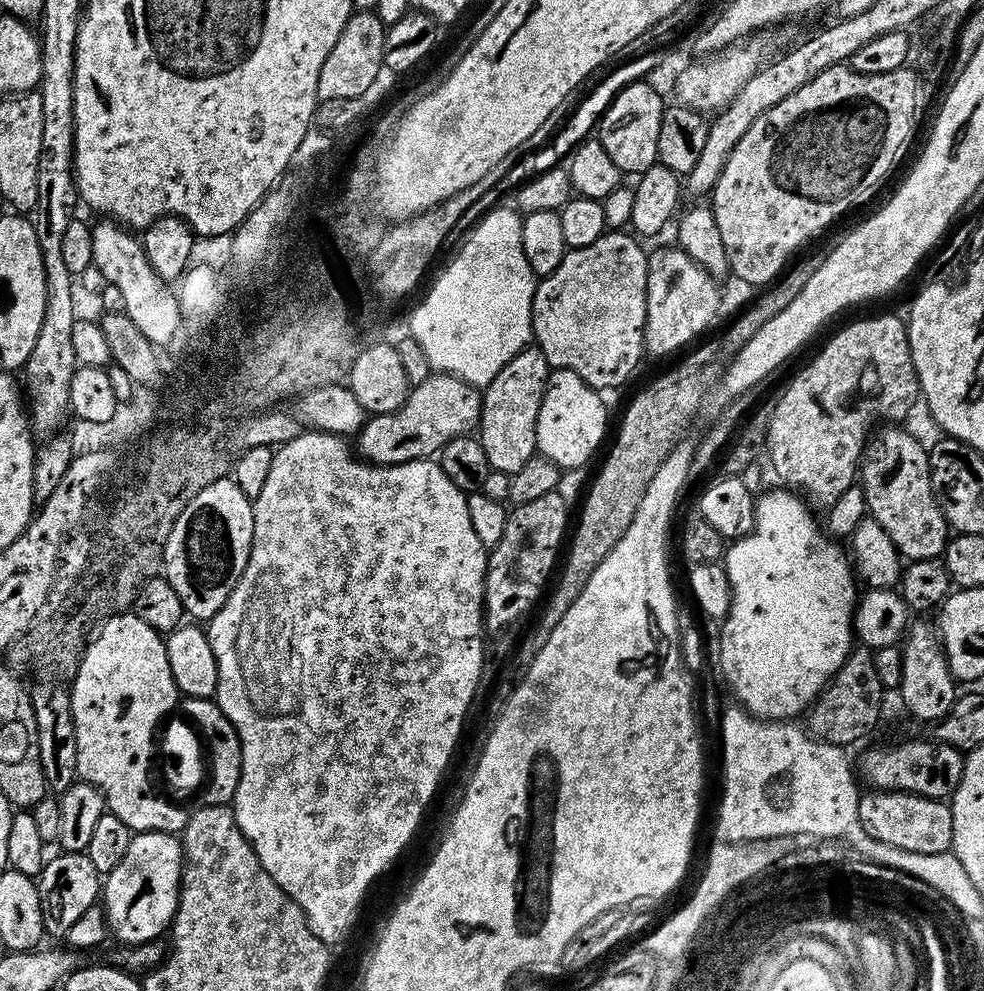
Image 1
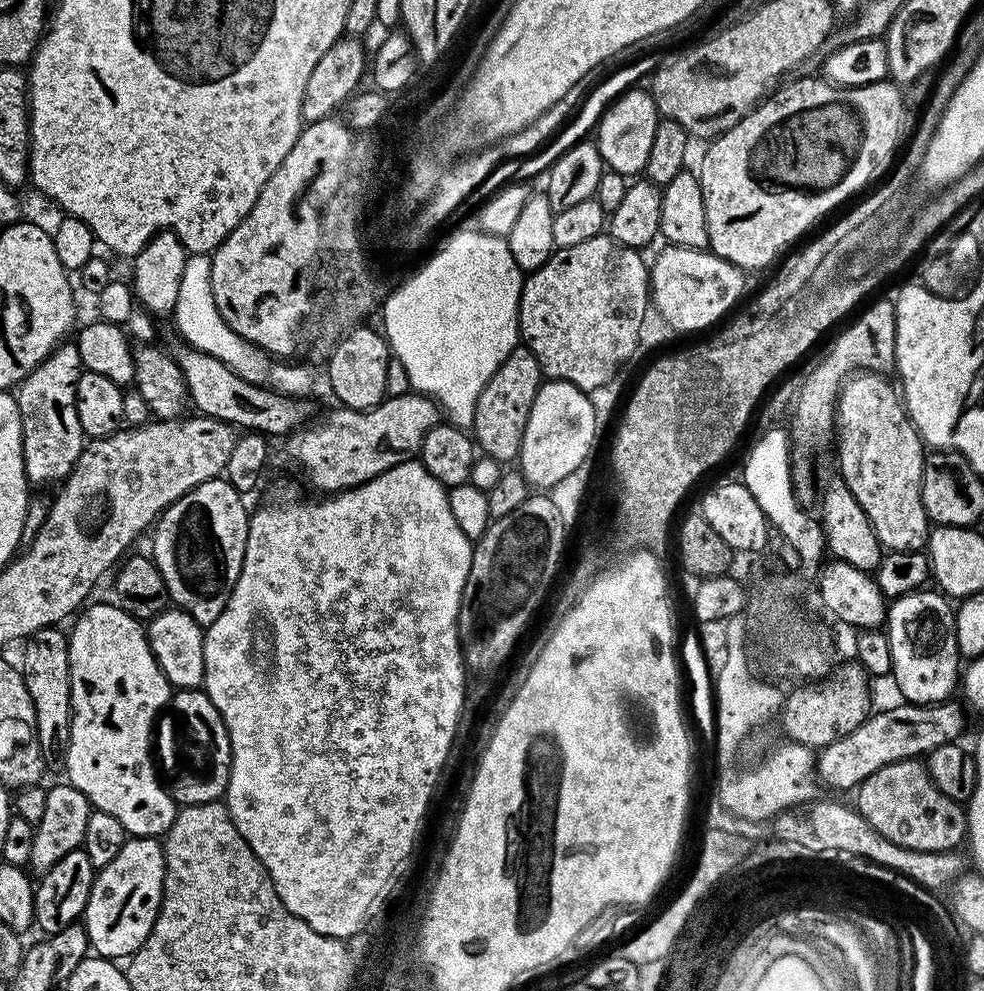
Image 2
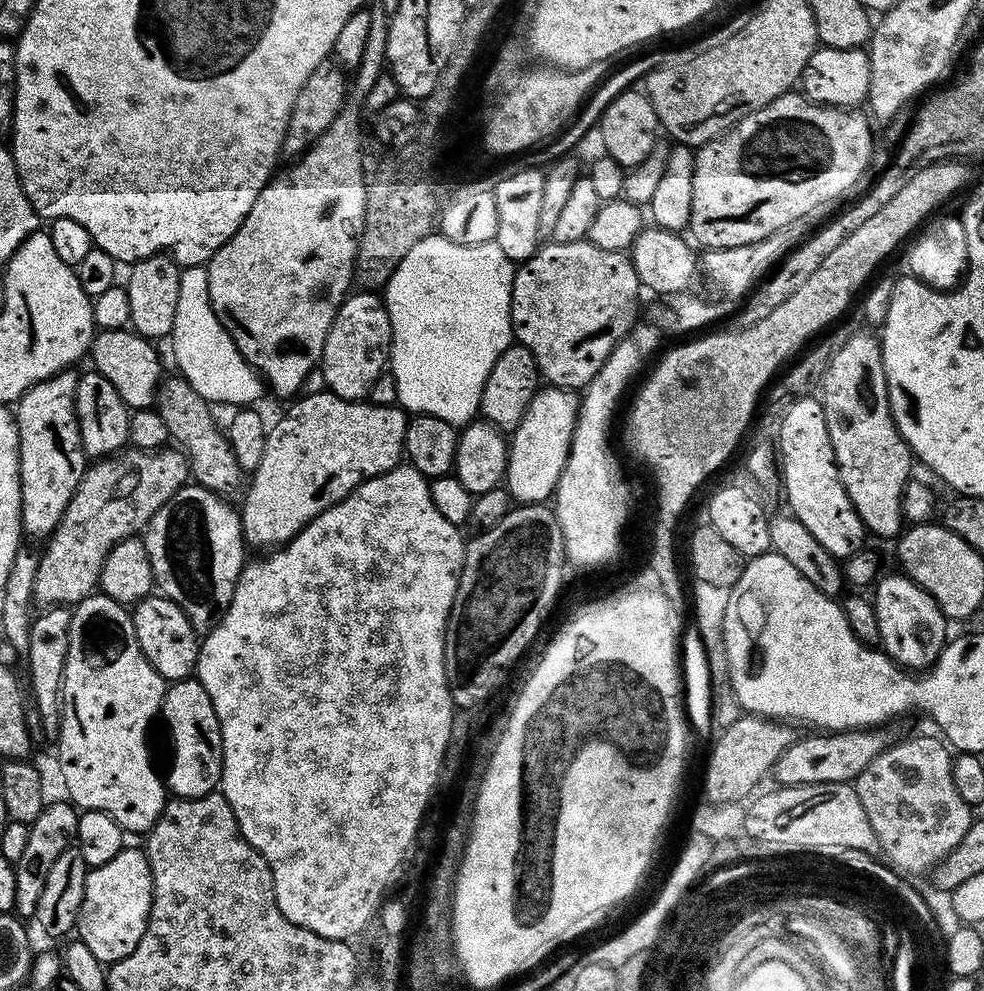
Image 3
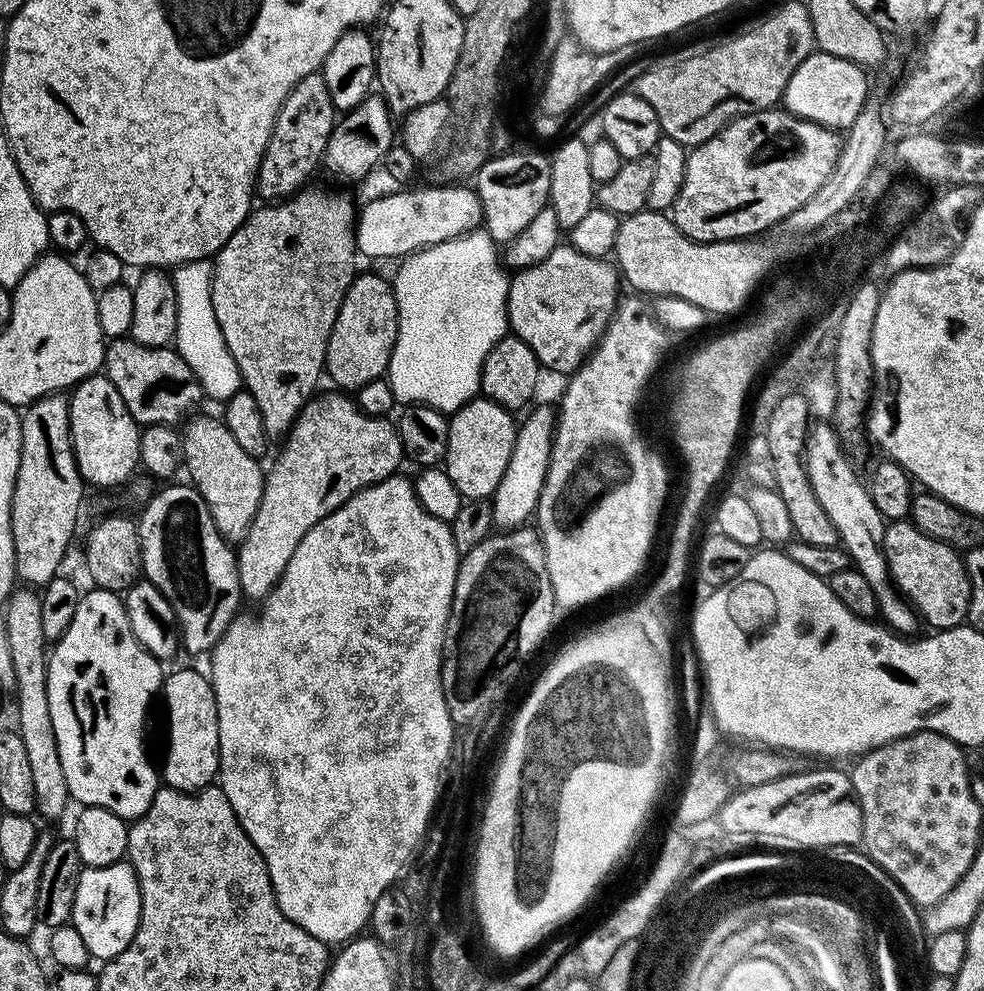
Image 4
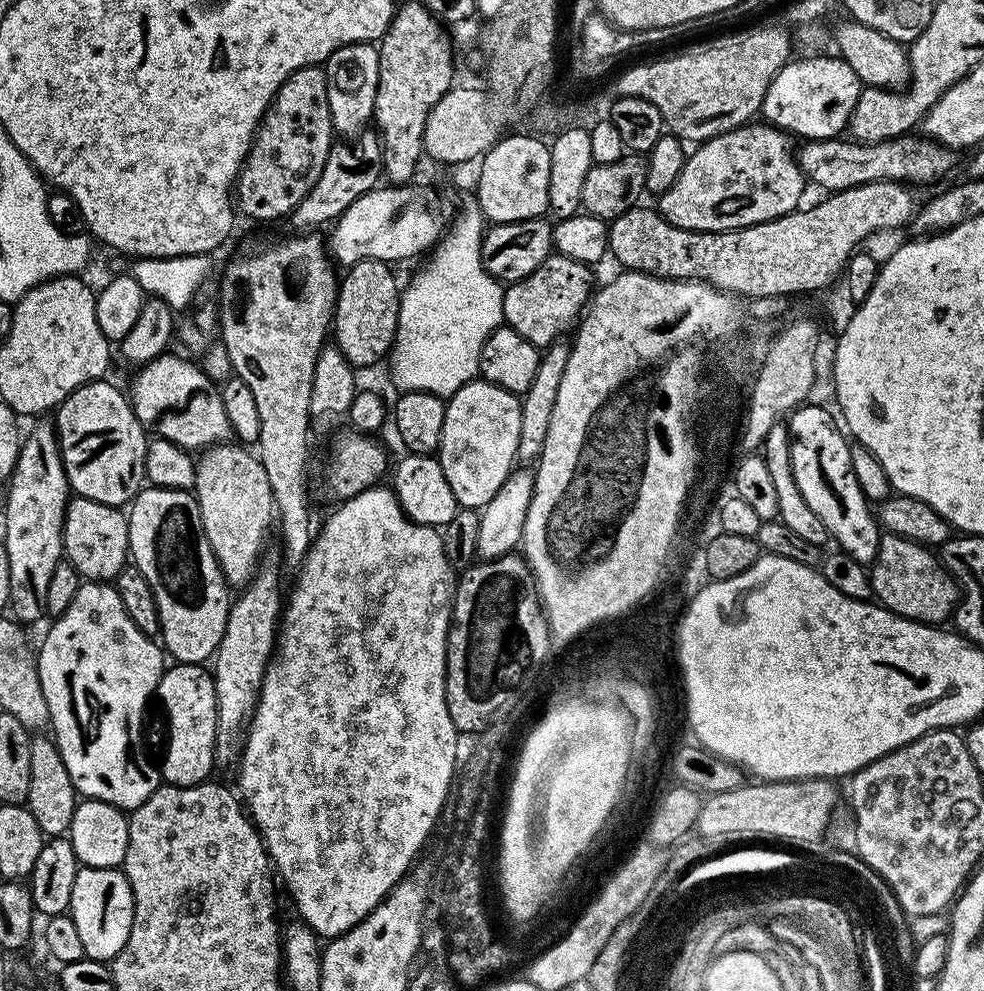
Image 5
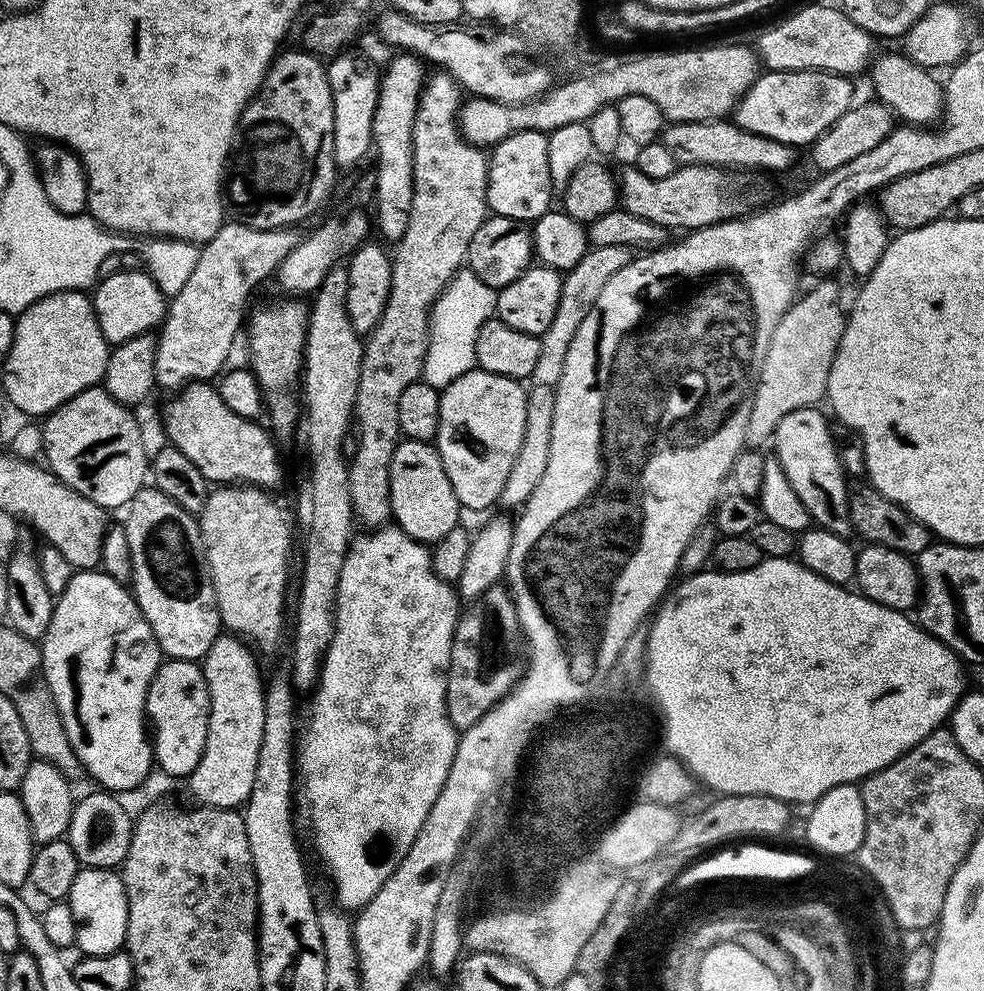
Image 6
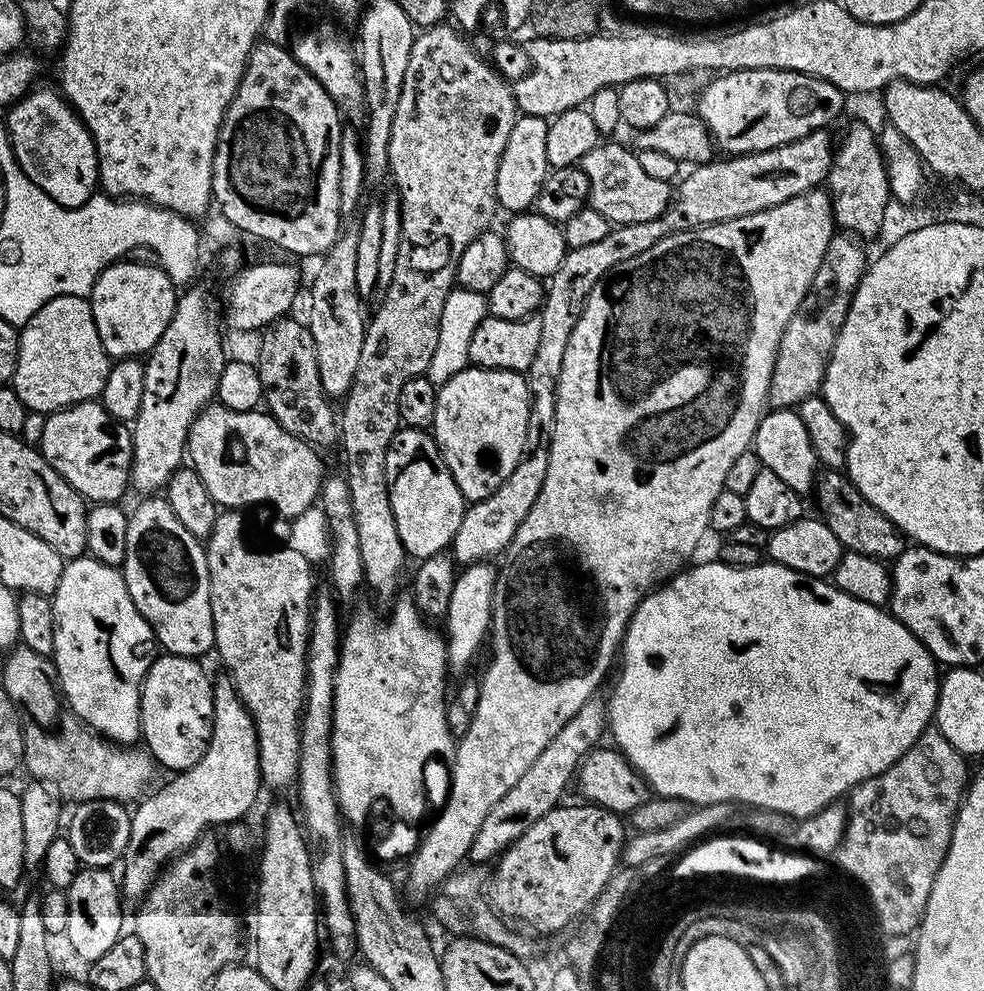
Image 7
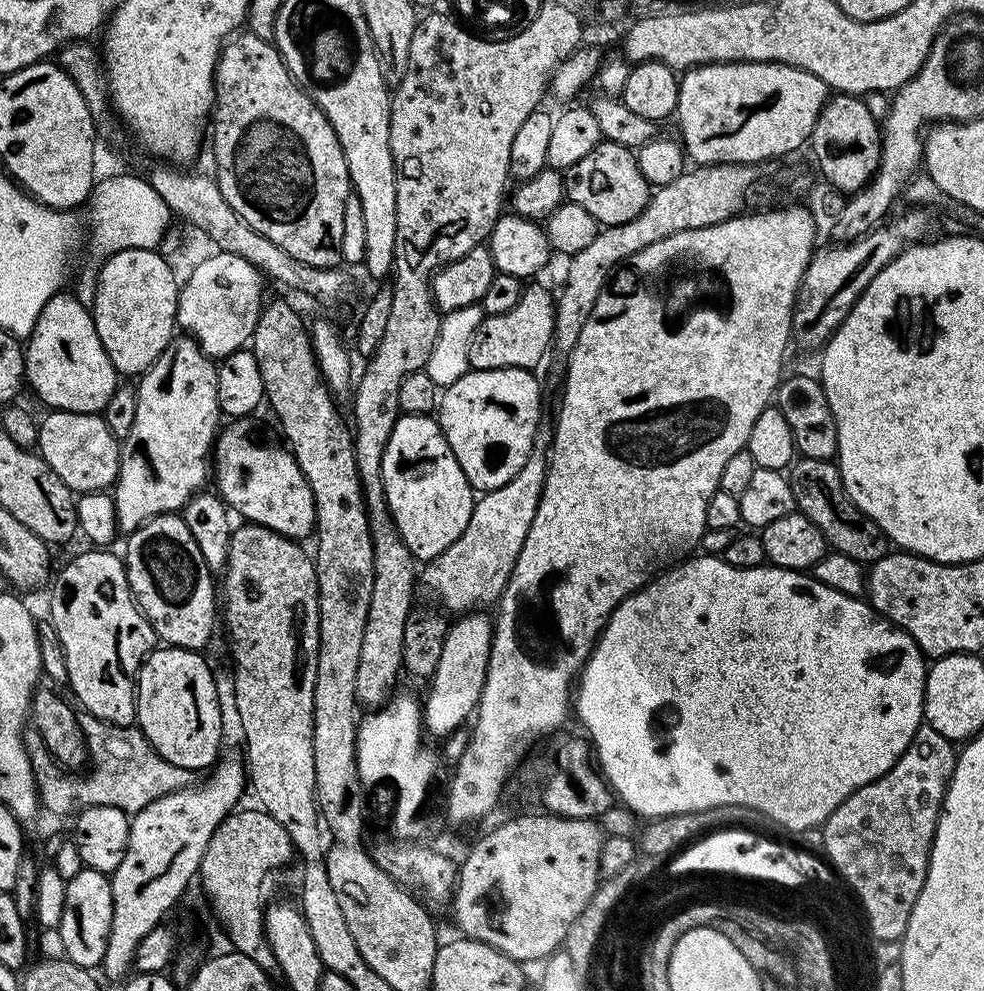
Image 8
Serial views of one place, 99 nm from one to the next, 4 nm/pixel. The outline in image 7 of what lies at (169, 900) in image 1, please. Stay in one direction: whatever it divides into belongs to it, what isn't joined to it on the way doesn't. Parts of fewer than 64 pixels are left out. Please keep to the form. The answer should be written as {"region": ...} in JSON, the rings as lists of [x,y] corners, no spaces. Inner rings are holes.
{"region":[[[81,867],[74,882],[66,889],[70,902],[70,926],[66,933],[66,941],[84,959],[91,962],[102,958],[110,946],[125,931],[124,912],[120,909],[122,888],[112,877],[113,873],[107,868]]]}

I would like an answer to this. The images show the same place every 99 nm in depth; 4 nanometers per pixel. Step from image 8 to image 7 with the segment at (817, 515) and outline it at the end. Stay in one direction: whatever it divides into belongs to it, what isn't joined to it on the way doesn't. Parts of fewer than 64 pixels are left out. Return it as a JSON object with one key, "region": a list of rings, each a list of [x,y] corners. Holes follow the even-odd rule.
{"region":[[[824,470],[815,477],[814,495],[816,494],[816,504],[820,507],[819,519],[823,520],[830,530],[834,530],[834,535],[838,537],[838,542],[849,552],[866,554],[875,560],[891,562],[904,553],[906,547],[906,537],[899,532],[854,486],[854,482],[849,480],[847,475],[840,470]]]}

